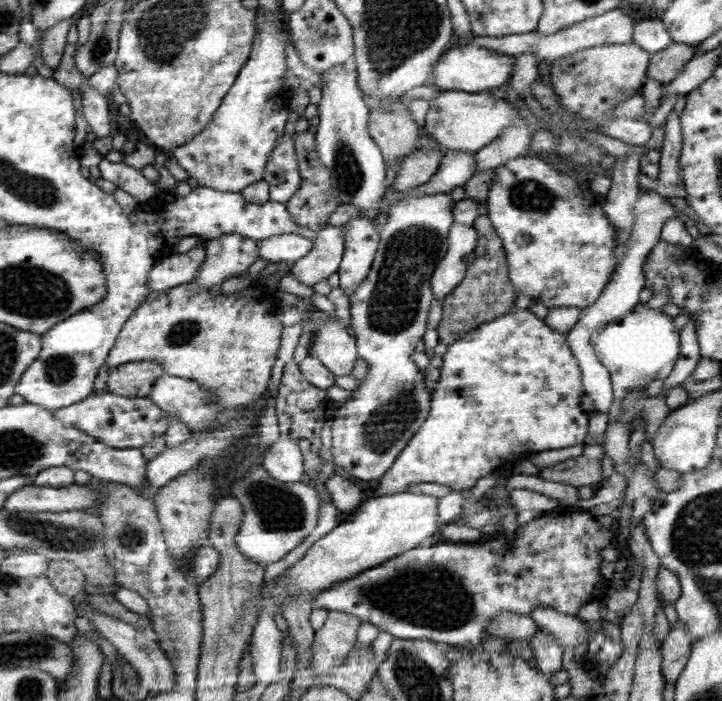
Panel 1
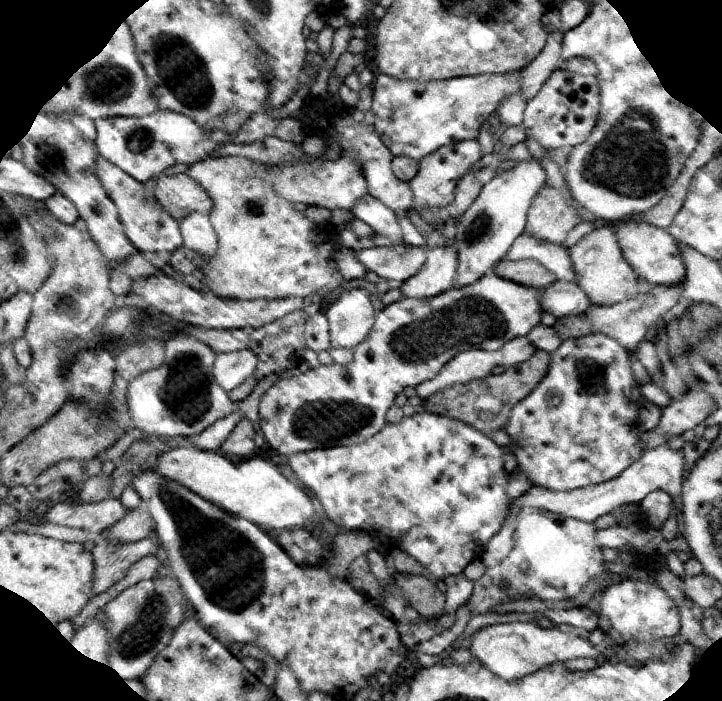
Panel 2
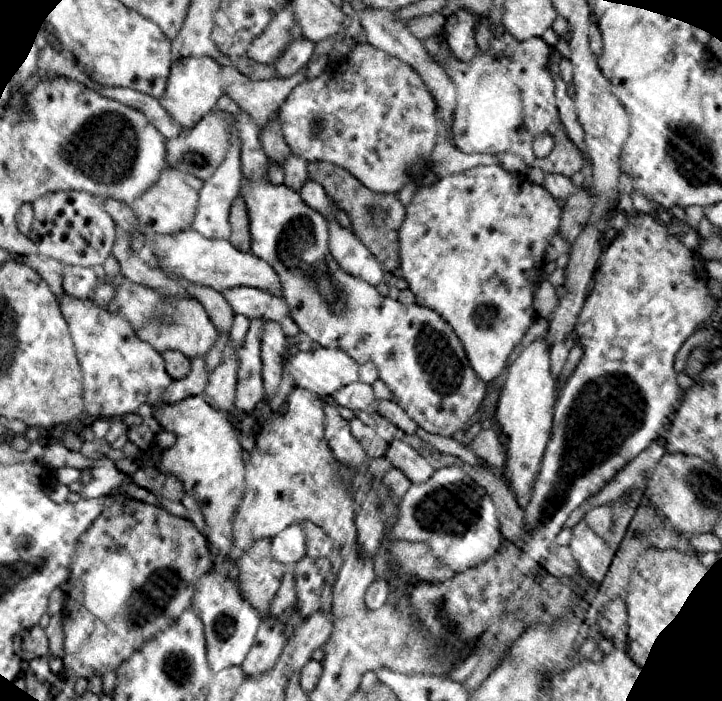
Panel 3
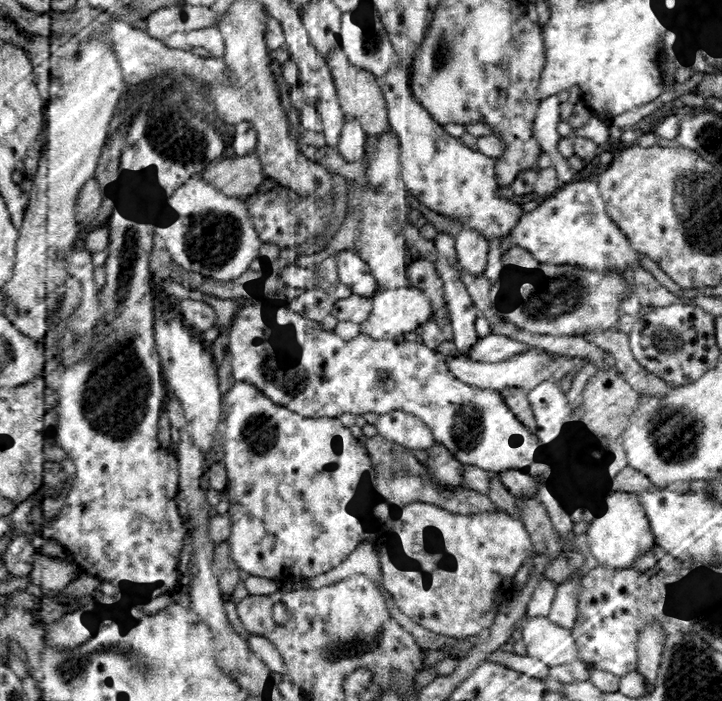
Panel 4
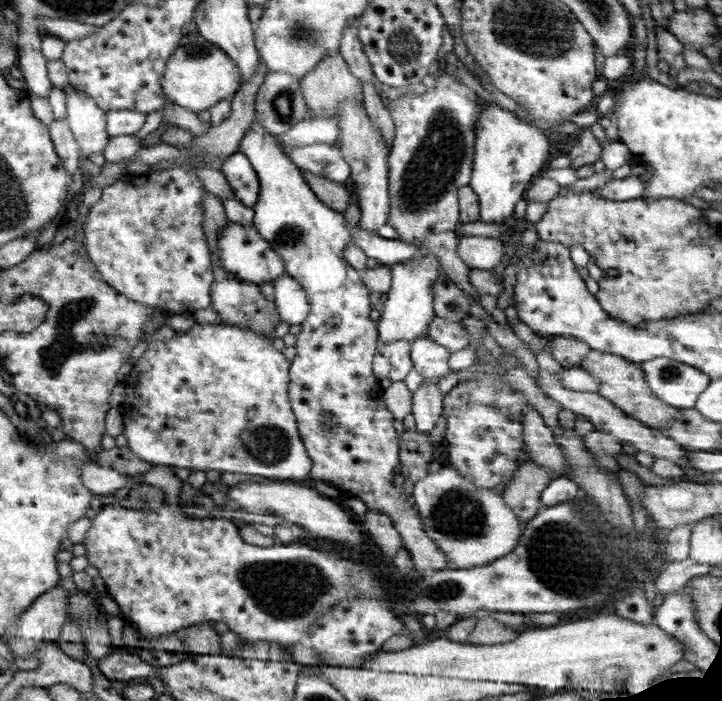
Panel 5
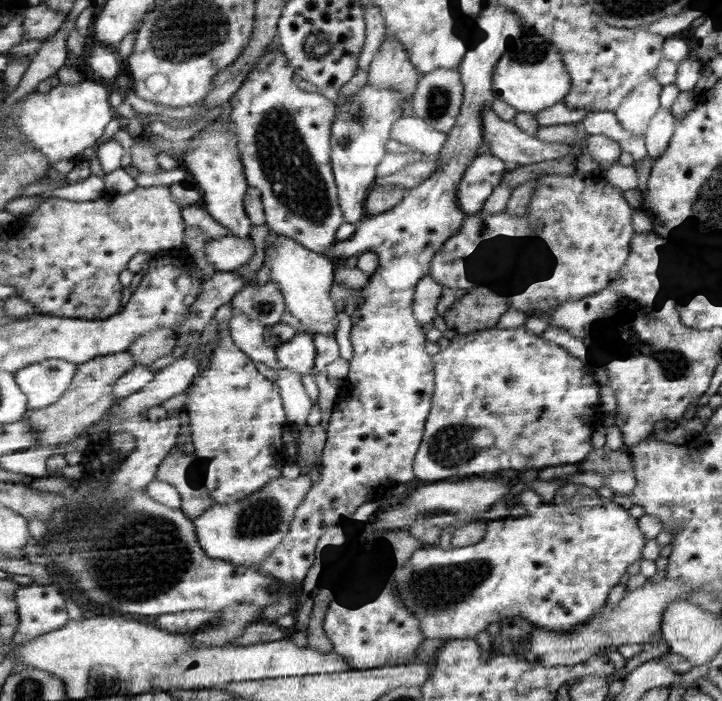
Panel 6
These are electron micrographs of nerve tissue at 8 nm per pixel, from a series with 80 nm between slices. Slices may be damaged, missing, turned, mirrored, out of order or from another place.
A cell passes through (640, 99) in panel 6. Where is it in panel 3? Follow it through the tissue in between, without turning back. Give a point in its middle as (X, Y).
(319, 20)

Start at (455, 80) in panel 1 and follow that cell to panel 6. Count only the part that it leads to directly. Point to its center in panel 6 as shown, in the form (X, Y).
(529, 77)

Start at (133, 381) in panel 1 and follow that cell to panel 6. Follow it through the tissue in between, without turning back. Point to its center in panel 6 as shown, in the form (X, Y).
(92, 394)

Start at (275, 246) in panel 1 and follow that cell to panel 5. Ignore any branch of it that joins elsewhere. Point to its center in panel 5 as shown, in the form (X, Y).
(483, 253)

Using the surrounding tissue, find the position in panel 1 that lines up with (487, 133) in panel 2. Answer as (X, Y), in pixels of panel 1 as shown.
(286, 111)

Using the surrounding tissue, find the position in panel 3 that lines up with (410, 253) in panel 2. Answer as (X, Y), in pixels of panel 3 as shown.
(254, 332)

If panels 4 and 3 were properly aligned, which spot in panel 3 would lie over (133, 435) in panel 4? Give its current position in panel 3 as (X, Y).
(604, 368)

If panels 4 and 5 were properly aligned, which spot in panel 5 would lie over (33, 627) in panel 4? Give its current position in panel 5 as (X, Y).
(50, 647)

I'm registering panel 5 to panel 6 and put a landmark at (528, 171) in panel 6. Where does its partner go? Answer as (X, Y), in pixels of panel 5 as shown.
(193, 171)

